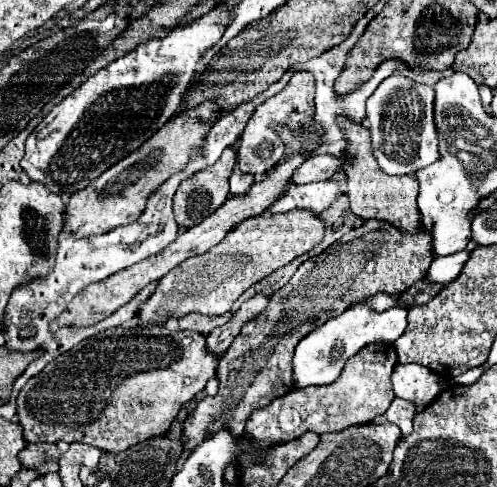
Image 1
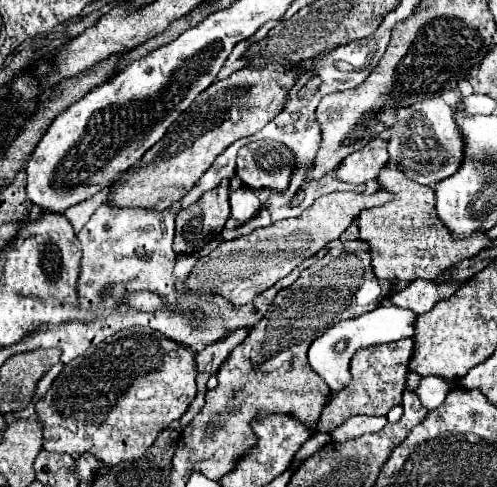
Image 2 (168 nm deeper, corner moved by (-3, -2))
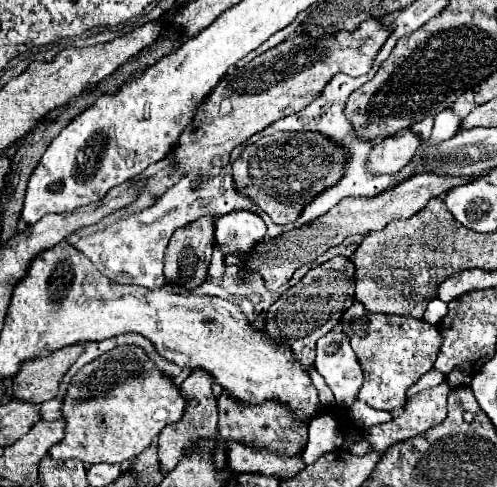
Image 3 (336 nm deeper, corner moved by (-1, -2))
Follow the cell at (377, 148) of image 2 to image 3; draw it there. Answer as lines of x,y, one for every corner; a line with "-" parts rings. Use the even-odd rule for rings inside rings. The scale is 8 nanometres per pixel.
404,128
394,136
384,138
370,152
370,162
368,162
370,170
382,172
382,174
400,172
414,158
420,142
422,142
420,134
412,132
410,128

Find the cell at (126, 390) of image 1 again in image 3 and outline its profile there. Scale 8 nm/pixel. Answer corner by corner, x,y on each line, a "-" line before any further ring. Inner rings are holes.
118,346
94,362
86,364
80,374
72,380
66,402
62,406
64,420
66,420
66,436
62,442
52,446
50,456
56,460
76,458
88,466
108,462
108,464
122,464
134,456
138,456
144,448
158,438
160,430
168,424
174,424
182,418
184,398
180,398
180,390
170,382
158,368
154,366
148,356
134,346

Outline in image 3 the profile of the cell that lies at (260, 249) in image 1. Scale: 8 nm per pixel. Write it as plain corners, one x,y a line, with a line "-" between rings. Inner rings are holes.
428,172
428,174
416,174
414,178
396,186
394,190
386,190
374,198
344,198
336,208
332,208
328,214
320,216
318,220
302,228
284,232
274,240
260,242
260,246
256,246
256,250
252,250
248,258
244,258
244,266
260,272
268,290
278,290
292,278
292,274
300,266
314,262
320,254
324,254
332,246
342,244
348,236
356,236
356,234
366,236
370,232
382,230
392,220
408,220
416,212
420,212
428,204
428,200
442,198
446,196
448,190
462,184
470,184
470,182
474,182
474,176
456,178
456,176
440,176
440,174

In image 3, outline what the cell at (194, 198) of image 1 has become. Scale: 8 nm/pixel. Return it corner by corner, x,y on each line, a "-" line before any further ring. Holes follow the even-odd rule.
204,216
192,222
192,226
184,226
176,230
176,234
170,238
170,244
166,248
166,266
164,266
164,278
170,284
176,284
180,288
188,288
182,292
192,292
192,288
200,286
206,280
208,264
212,258
212,226
214,218

